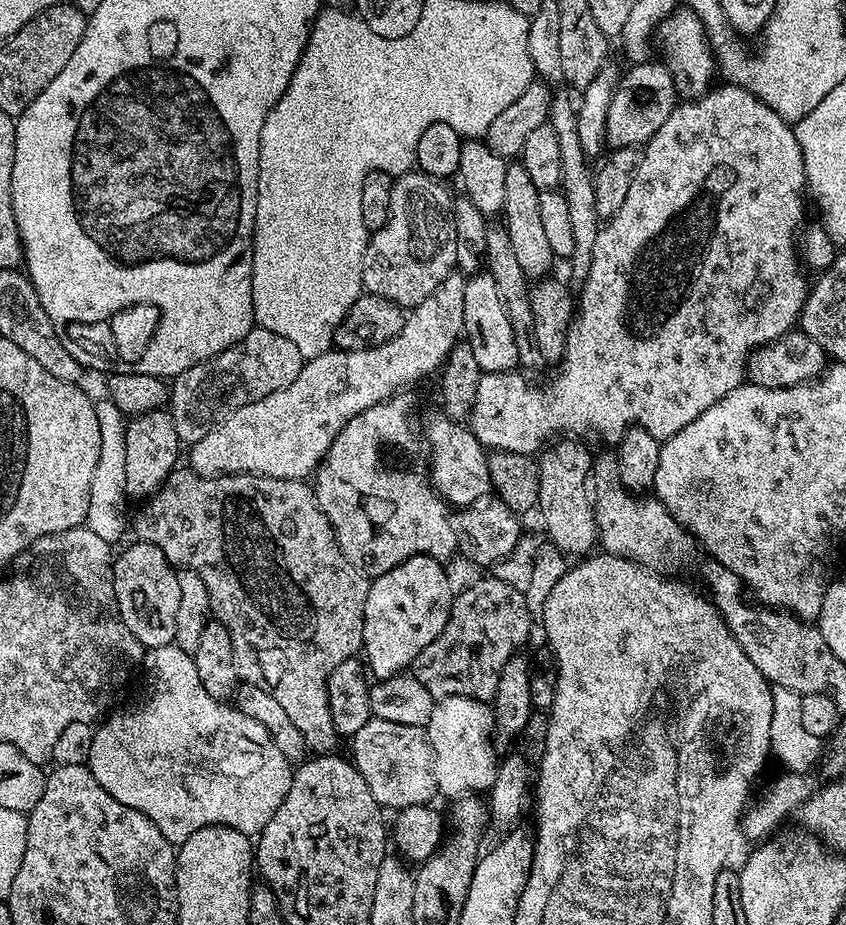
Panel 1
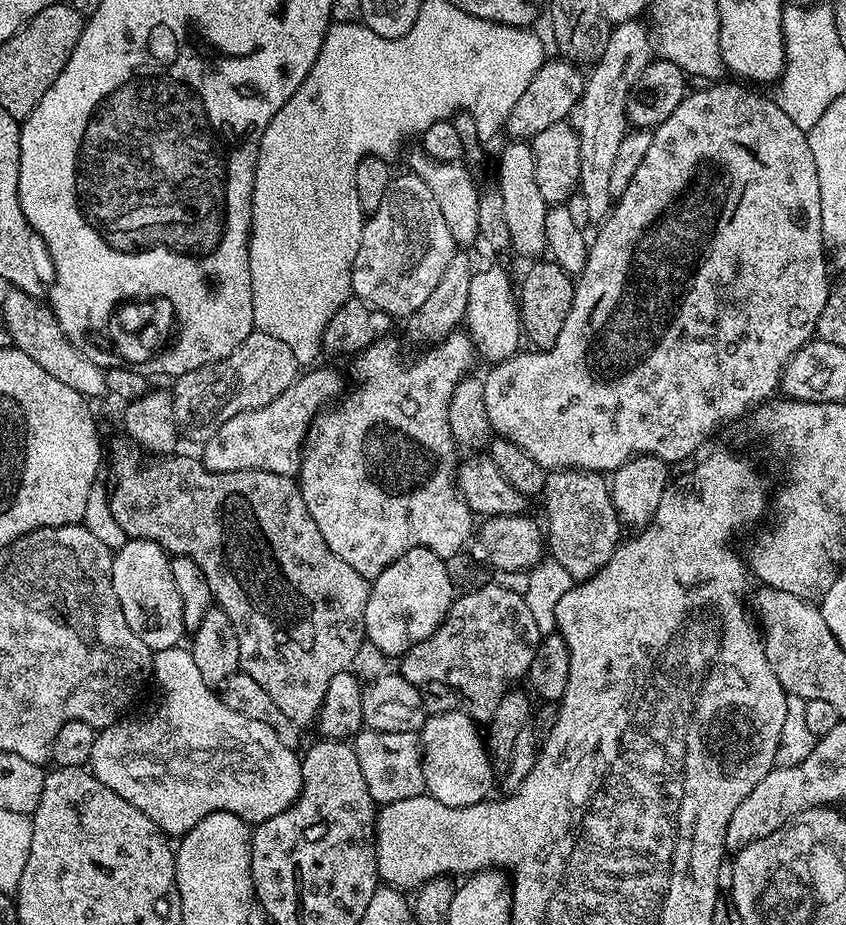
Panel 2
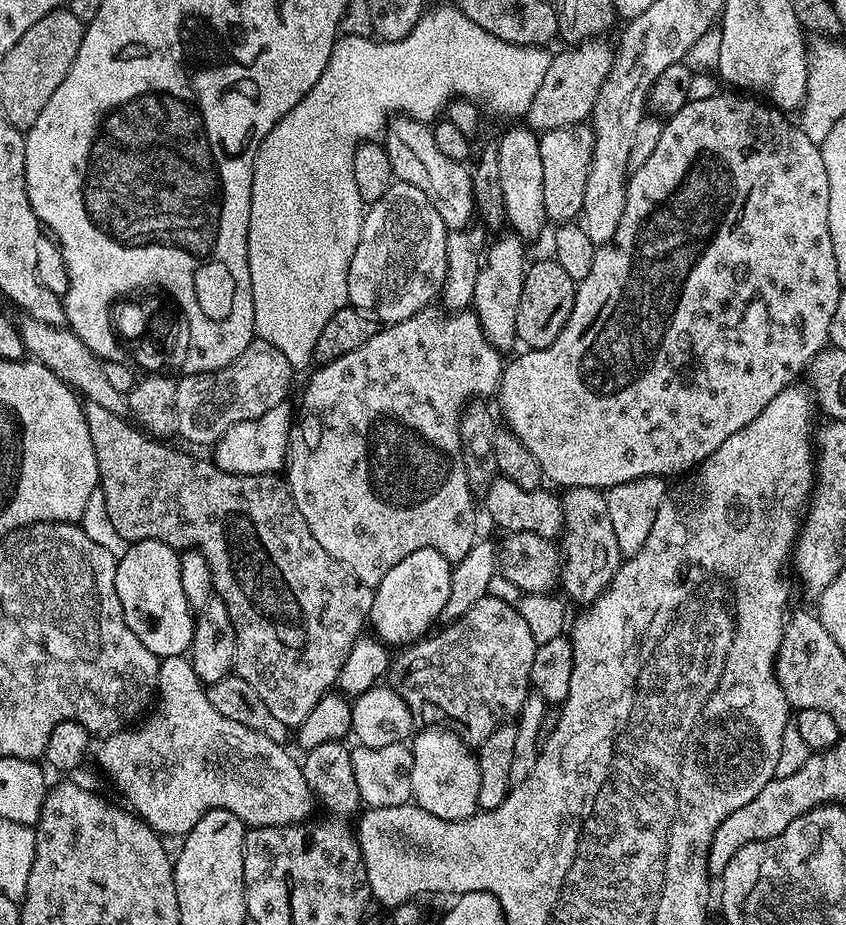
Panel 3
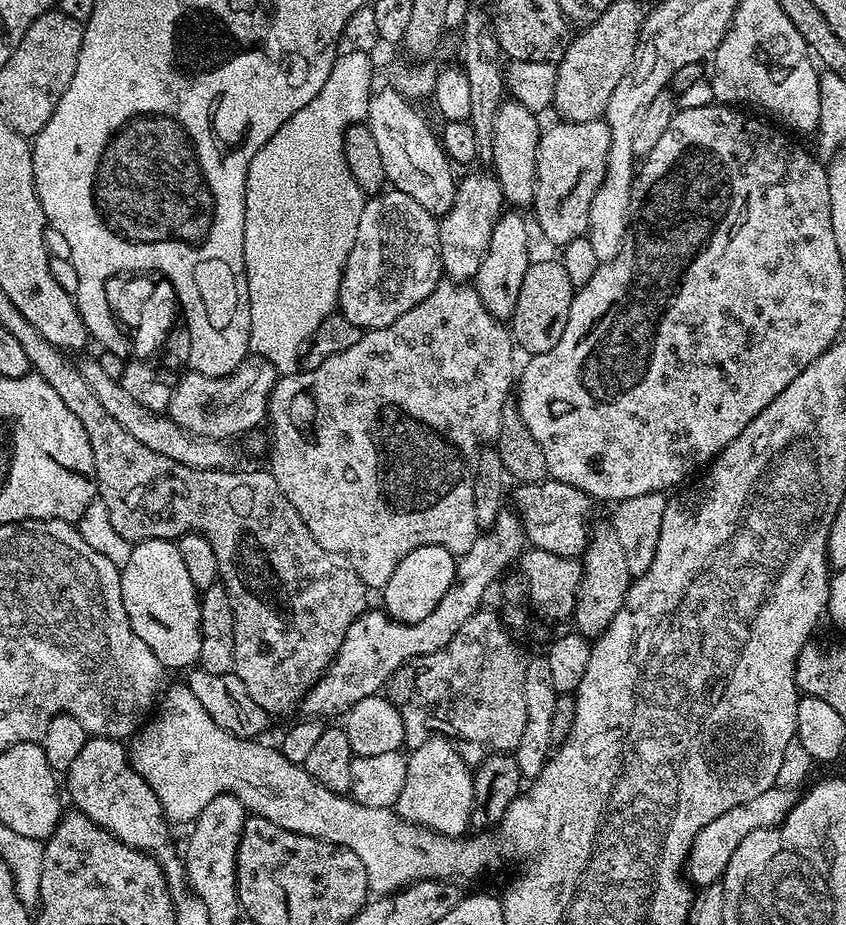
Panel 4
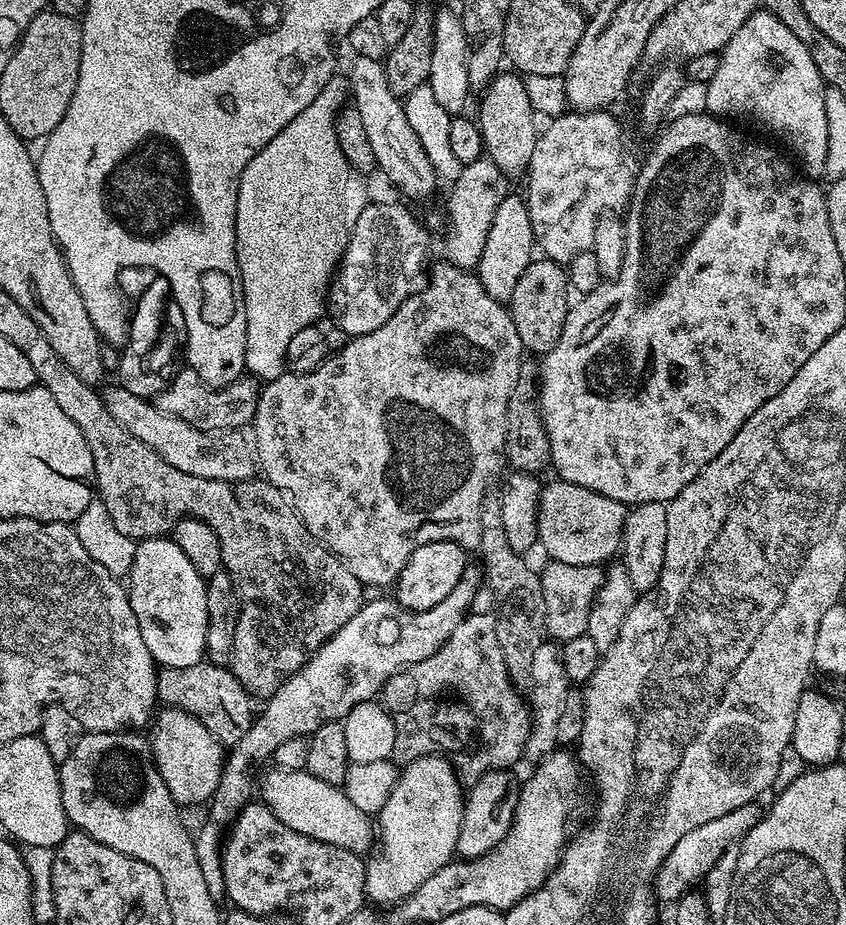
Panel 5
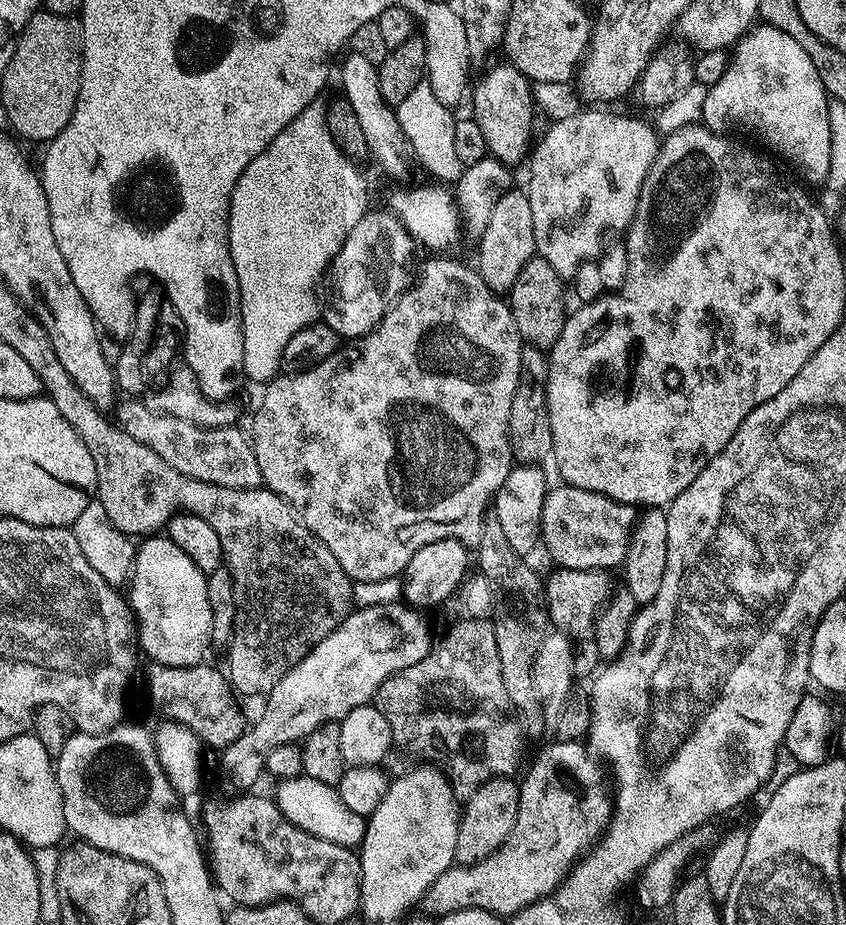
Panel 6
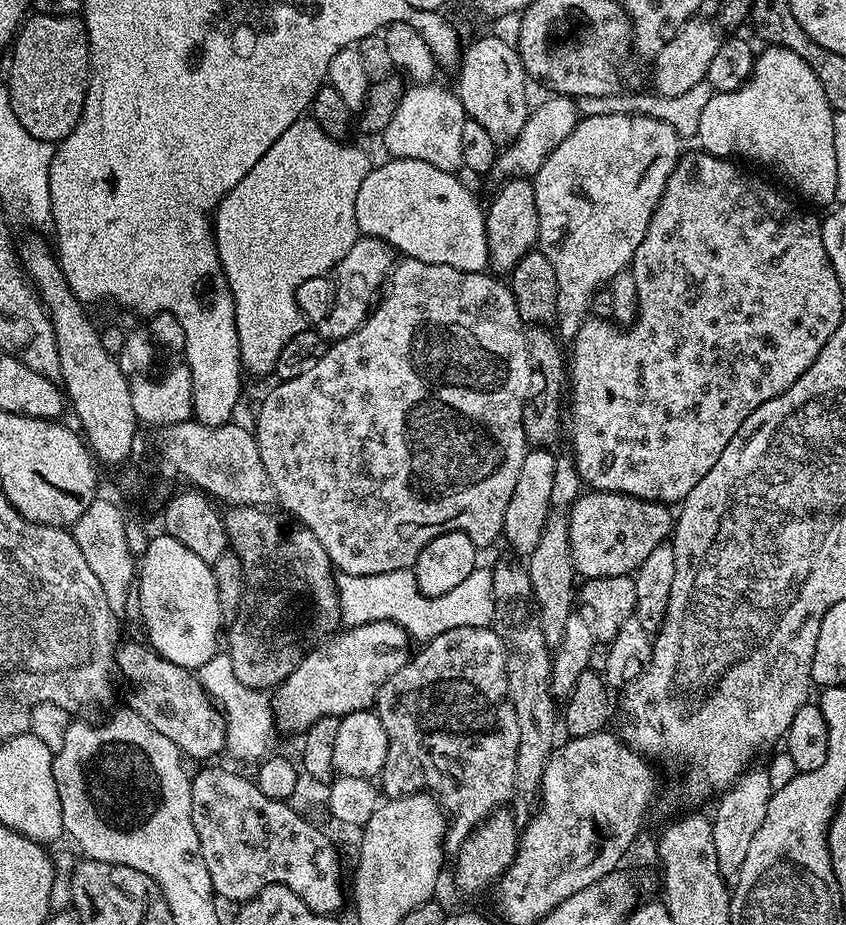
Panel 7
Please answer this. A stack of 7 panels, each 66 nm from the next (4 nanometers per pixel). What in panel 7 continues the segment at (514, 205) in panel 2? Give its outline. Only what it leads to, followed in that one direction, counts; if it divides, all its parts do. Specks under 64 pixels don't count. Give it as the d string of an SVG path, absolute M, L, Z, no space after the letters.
M484 36L468 49L463 49L458 61L460 77L456 80L454 92L459 97L468 118L483 126L486 134L494 138L498 146L507 146L522 134L530 111L528 84L530 77L525 72L520 55L515 47L500 36Z

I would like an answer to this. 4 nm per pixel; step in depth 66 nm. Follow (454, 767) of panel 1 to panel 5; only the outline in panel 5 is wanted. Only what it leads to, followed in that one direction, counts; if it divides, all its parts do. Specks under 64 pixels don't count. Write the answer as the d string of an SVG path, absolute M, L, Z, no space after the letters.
M440 754L420 756L396 777L396 785L378 814L380 856L369 855L364 870L364 894L383 906L399 904L442 866L453 863L466 799L452 761Z

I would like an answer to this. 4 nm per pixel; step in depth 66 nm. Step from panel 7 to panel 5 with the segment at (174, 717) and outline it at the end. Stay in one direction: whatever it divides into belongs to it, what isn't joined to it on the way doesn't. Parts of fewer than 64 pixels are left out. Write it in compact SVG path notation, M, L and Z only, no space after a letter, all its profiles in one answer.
M201 662L185 668L160 668L156 673L156 694L159 703L175 706L189 712L215 740L225 746L237 744L250 730L254 719L254 708L250 693L238 682L238 678L227 667L211 662Z

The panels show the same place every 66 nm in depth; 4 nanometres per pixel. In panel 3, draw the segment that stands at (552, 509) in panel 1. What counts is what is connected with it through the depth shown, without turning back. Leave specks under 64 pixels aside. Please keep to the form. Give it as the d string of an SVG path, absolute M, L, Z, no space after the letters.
M576 487L561 497L564 514L564 530L560 536L561 587L581 604L592 603L612 584L614 574L620 568L623 554L614 533L606 495L601 489Z

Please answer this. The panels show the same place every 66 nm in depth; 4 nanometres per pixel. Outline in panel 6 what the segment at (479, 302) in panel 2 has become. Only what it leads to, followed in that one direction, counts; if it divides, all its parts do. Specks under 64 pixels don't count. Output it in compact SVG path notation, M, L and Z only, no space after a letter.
M513 190L502 194L502 198L498 198L494 211L490 214L489 224L479 233L478 240L480 240L480 264L478 263L480 277L486 282L486 286L490 286L494 291L507 293L518 279L522 266L526 266L526 262L530 262L530 258L537 255L534 242L534 214L530 211L527 191Z

